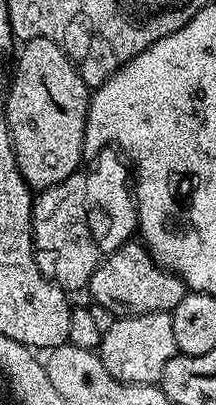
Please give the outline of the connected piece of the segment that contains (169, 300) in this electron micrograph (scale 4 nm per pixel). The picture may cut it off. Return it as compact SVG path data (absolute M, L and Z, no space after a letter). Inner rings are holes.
M134 243L121 244L101 261L88 283L88 292L94 295L92 298L95 303L113 312L115 317L139 316L145 312L170 312L186 297L186 284L180 275L167 270L155 259L145 243Z

